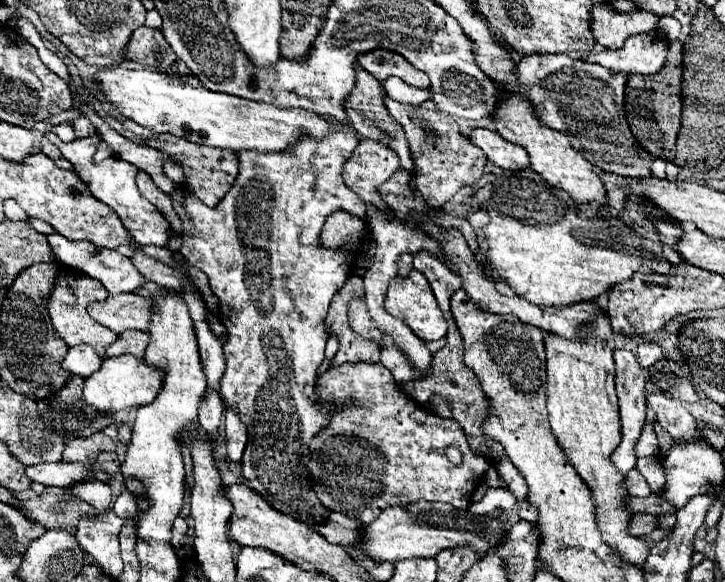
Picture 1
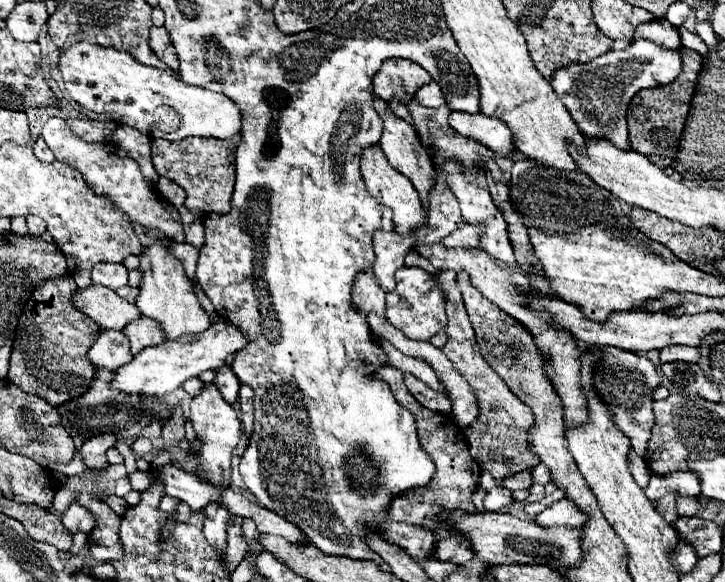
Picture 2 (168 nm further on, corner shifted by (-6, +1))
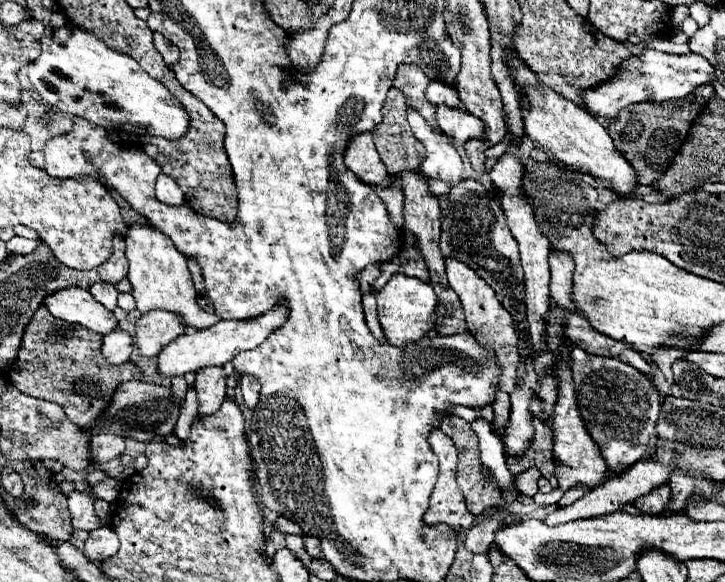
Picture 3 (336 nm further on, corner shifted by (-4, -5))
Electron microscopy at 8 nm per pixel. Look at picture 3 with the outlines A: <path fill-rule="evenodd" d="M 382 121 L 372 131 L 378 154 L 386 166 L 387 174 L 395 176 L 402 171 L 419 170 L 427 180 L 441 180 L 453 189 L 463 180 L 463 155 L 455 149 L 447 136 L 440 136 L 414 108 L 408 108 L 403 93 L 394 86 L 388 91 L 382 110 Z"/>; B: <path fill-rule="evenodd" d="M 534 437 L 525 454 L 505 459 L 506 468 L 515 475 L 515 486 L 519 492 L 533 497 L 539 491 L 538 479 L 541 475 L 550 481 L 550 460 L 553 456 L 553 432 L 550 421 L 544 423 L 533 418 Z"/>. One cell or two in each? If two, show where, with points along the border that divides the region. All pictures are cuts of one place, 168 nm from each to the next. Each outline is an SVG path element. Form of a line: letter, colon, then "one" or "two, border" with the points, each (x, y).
A: two, border (407, 107), (406, 122), (425, 149), (425, 156), (419, 164), (419, 169)
B: two, border (541, 474), (534, 467), (529, 467), (515, 476)

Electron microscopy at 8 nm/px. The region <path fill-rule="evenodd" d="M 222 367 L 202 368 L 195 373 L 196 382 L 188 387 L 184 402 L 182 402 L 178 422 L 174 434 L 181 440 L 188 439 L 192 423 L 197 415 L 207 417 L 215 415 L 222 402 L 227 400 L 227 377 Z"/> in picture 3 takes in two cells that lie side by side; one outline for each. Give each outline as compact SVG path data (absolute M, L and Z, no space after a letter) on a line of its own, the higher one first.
M219 366L202 368L195 373L196 382L193 389L198 398L200 417L215 415L222 402L227 400L227 377L224 373Z
M188 387L184 402L182 402L180 406L181 409L178 417L178 422L176 423L173 433L181 440L184 440L188 439L192 423L194 423L197 415L199 415L198 398L193 387Z

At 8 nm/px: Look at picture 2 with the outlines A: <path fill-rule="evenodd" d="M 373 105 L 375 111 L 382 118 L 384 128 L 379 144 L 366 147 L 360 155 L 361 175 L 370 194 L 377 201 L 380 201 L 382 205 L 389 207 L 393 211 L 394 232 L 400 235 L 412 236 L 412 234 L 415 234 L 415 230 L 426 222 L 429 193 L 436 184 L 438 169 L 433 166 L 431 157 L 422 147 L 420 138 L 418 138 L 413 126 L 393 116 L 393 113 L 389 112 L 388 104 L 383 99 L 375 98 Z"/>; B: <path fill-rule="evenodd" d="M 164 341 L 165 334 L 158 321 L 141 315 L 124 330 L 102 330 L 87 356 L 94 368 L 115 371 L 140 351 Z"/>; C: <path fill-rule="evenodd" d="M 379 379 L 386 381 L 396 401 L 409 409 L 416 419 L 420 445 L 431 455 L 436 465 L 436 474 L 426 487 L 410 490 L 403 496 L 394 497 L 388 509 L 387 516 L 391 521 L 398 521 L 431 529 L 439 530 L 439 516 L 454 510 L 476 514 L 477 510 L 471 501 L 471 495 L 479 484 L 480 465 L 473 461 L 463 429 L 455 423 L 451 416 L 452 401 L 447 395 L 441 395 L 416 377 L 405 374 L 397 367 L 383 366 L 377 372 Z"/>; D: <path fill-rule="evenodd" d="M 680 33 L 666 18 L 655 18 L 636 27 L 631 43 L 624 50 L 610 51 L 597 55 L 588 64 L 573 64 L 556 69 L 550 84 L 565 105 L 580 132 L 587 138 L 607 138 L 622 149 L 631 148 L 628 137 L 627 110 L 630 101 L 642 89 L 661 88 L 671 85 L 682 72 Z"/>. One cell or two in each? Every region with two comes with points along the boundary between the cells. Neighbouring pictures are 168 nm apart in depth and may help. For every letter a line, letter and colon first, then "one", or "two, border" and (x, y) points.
A: two, border (379, 143), (380, 149), (387, 160), (413, 186), (421, 205), (426, 210)
B: two, border (123, 330), (129, 342), (132, 356)
C: two, border (405, 374), (405, 387), (420, 403), (436, 412), (450, 414)
D: two, border (632, 41), (638, 37), (646, 37), (667, 48), (680, 48)

